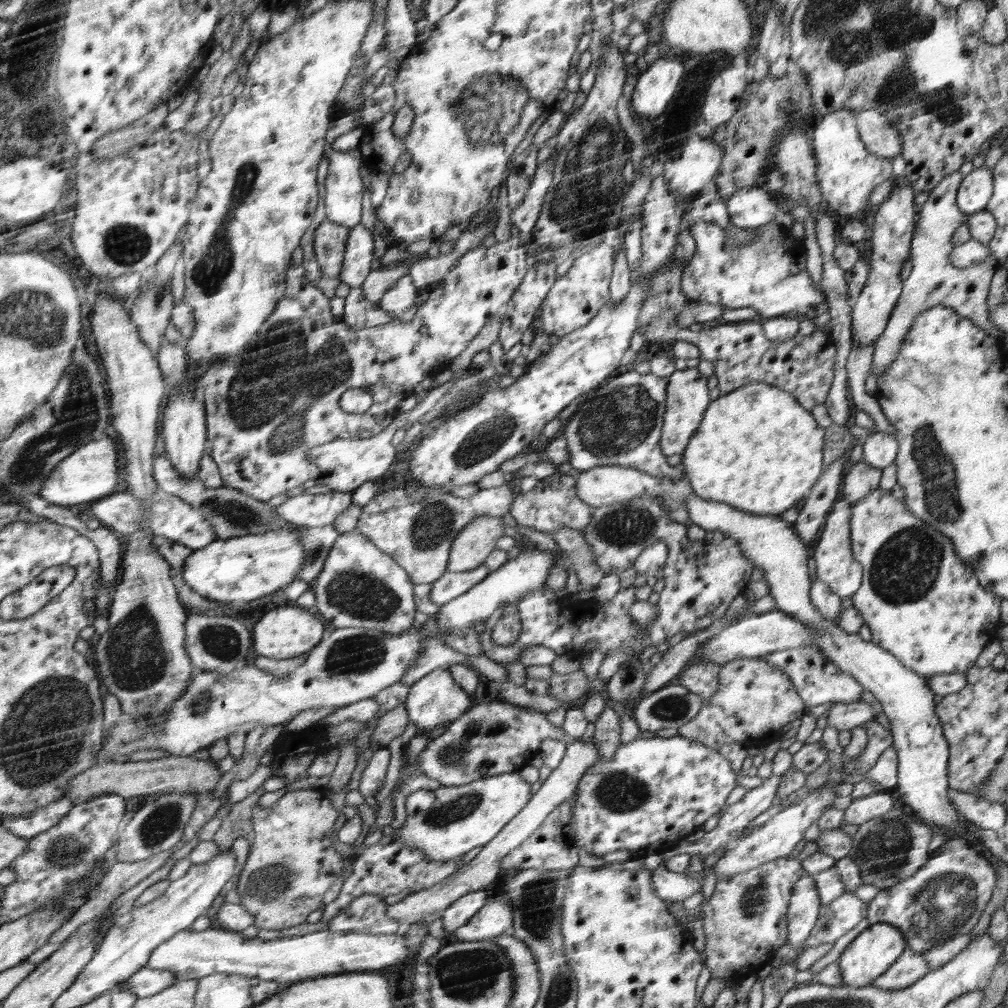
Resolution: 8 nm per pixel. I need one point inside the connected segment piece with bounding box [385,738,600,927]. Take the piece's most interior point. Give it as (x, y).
(480, 873)

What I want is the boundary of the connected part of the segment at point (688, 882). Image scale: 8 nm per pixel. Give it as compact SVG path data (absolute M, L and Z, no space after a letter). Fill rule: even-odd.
M664 863L651 871L651 881L656 894L663 900L663 903L682 902L701 890L703 879L698 881L691 879L683 872L672 872L665 867Z

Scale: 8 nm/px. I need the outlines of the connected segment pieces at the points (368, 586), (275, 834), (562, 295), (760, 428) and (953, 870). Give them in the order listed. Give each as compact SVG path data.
M356 529L350 533L342 533L336 539L323 569L311 584L315 595L314 609L334 628L368 627L388 634L402 634L413 626L414 613L417 610L412 592L414 586L402 567L398 566L388 554L378 550L372 542L368 541L368 538L356 533Z
M294 790L286 792L271 808L257 810L251 817L254 843L250 847L246 863L240 873L238 892L240 904L252 913L256 928L264 930L282 930L306 922L306 916L316 906L322 904L322 892L340 876L342 856L332 848L332 820L326 820L318 814L322 804L322 794L316 790Z
M608 238L602 244L595 246L594 249L588 250L588 252L584 252L584 254L574 259L572 267L564 276L557 277L549 290L548 296L542 301L540 326L542 326L544 333L548 335L554 334L554 336L558 337L566 336L591 323L600 308L609 301L608 284L611 284L612 264L615 264L614 260L612 260L612 242L608 242Z
M750 383L746 386L737 388L735 391L722 395L707 408L705 414L702 416L703 420L699 424L698 430L695 432L694 438L688 444L686 451L682 453L683 474L690 481L691 487L699 497L708 500L715 500L719 503L726 503L732 505L734 508L740 509L742 512L754 515L776 515L780 516L784 510L788 510L790 506L794 506L800 498L806 496L806 492L815 486L814 482L818 480L825 470L822 464L822 438L824 438L824 428L820 428L816 424L816 420L812 418L812 413L796 400L792 393L784 392L783 389L776 385L766 383Z
M948 839L940 849L931 854L926 864L923 864L910 879L902 883L895 883L894 887L880 891L872 899L868 907L868 920L870 925L878 923L898 925L906 936L907 948L917 954L926 952L946 940L970 934L975 924L980 920L988 902L994 896L997 870L984 860L976 850L972 850L966 839Z

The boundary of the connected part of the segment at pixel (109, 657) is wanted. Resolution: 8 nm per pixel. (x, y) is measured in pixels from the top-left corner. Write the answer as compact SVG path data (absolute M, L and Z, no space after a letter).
M138 531L126 538L128 548L123 556L123 580L114 590L107 611L111 627L97 645L98 668L103 682L109 692L121 698L123 714L138 715L139 720L167 714L187 693L196 668L186 646L189 612L180 599L171 562L156 549L156 538L152 531Z

